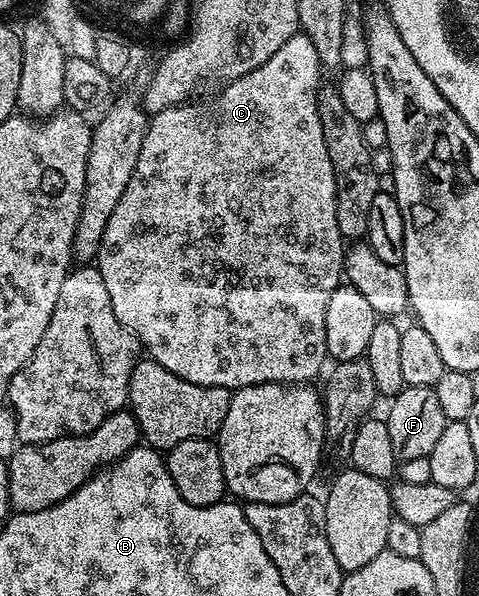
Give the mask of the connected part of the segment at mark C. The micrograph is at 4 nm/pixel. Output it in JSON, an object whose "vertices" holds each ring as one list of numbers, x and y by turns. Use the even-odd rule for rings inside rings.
{"vertices":[[295,35,288,39,288,43,284,43,284,47,280,47,280,51,271,55,262,68,253,69,248,75,229,82,221,90,223,93,219,97,214,97,211,101,204,102,203,105,194,105,195,103,169,105,168,108,162,109,149,118,144,143,140,147,140,159,136,159,136,171,132,171,132,179,128,179,128,187,124,187,124,195,120,195,120,203,116,203,116,207,102,232,102,242,98,248,96,267,104,279,104,287,108,287,108,299,112,299,112,311,116,311,118,322,129,333,133,333,137,337,139,346,145,352,146,349,150,352,147,353,149,360,160,363,160,367,168,367,168,371,172,371,172,375,180,375,180,379,188,379,188,383,196,383,204,387,224,387,231,391,260,383,305,385,313,382,313,377,322,368,324,368,323,370,327,368,328,354,326,352,326,336,324,335,324,318,328,315,328,299,332,299,332,291,338,289,344,277,344,239,340,235,340,227,336,227,336,179,334,178,332,159,328,159,328,147,324,143,324,131,320,127,318,94,320,82,323,80,323,78,321,79,322,76,324,76,324,70,322,64,318,62,316,47,312,47,312,39,308,39,305,35]]}

